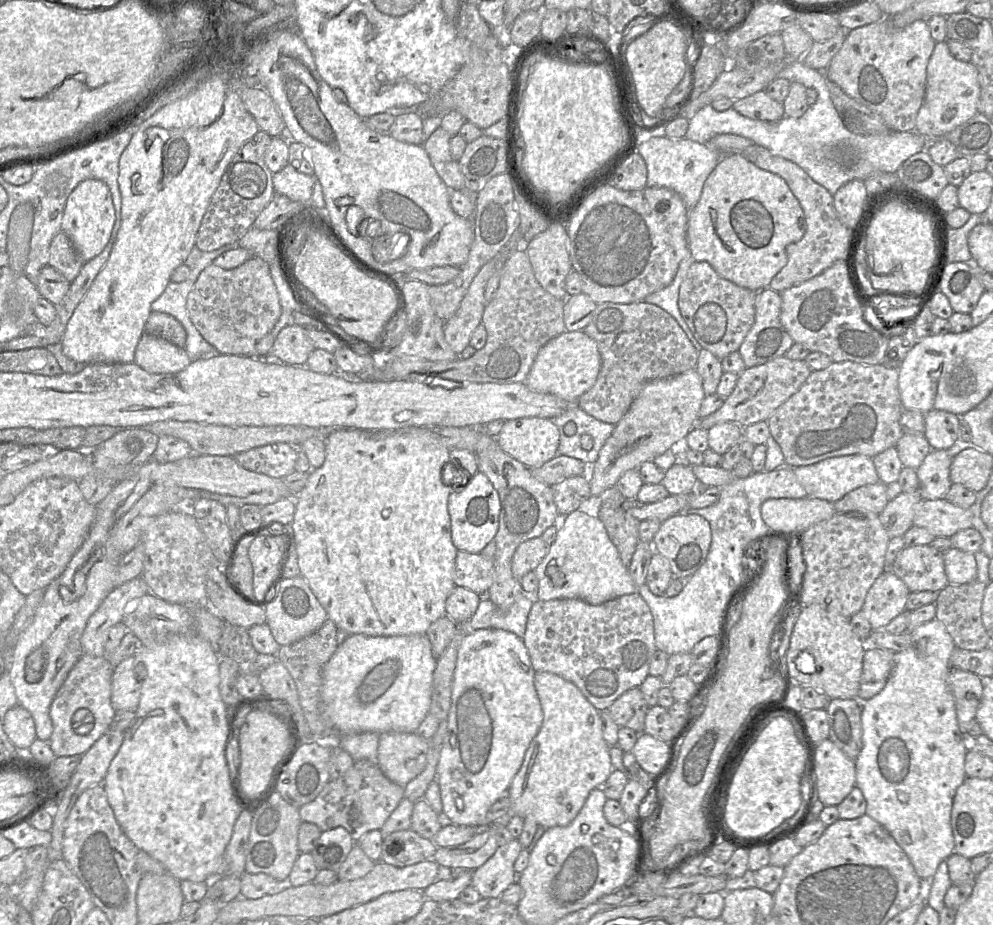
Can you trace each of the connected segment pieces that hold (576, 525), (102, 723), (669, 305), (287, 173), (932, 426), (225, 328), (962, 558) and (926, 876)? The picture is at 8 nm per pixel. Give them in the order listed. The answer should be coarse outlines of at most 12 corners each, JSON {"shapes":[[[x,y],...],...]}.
{"shapes":[[[569,513],[535,568],[535,600],[638,592],[598,518]],[[82,654],[49,713],[57,757],[82,756],[110,728],[113,671]],[[688,249],[668,286],[643,301],[659,306],[672,317],[699,352],[702,346],[678,306],[680,285],[695,260]],[[291,164],[272,175],[275,193],[310,203],[315,176]],[[924,414],[924,437],[932,449],[956,448],[959,416]],[[268,263],[207,266],[187,312],[220,355],[251,356],[282,309]],[[951,547],[943,556],[950,584],[977,580],[973,553]],[[937,619],[860,701],[856,786],[927,883],[970,741]]]}

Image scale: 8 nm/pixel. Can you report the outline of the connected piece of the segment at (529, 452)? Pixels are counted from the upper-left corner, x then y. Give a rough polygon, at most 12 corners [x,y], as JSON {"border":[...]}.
{"border":[[549,418],[505,421],[496,440],[535,468],[558,454]]}

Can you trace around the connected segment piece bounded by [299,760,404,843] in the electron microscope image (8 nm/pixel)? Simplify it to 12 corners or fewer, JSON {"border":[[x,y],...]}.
{"border":[[357,760],[299,808],[356,843],[380,830],[404,786]]}

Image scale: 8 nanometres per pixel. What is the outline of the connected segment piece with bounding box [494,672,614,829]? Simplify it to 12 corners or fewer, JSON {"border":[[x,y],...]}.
{"border":[[535,672],[543,722],[508,789],[514,816],[569,825],[614,770],[600,711]]}

